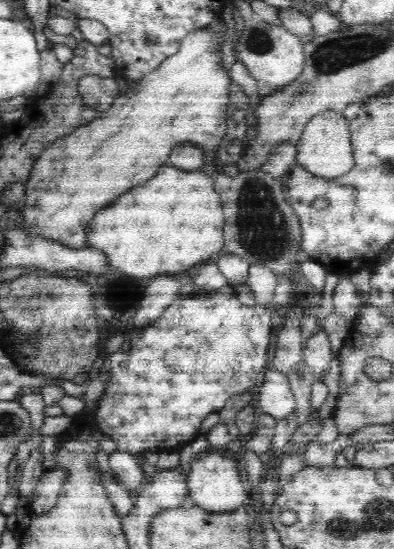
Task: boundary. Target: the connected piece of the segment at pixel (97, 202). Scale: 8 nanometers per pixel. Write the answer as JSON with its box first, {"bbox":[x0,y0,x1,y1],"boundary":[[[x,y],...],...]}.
{"bbox":[19,22,232,248],"boundary":[[[224,22],[216,23],[215,25],[210,25],[207,29],[193,30],[190,34],[187,34],[180,43],[179,49],[172,54],[171,57],[166,58],[166,60],[157,68],[154,69],[151,73],[145,74],[139,81],[133,82],[129,91],[125,94],[122,94],[119,98],[114,100],[114,104],[110,107],[104,114],[101,115],[101,118],[92,120],[85,126],[76,127],[70,134],[63,136],[62,138],[54,141],[50,146],[46,147],[41,151],[41,155],[34,162],[32,170],[30,170],[30,178],[26,182],[26,194],[25,194],[25,206],[22,209],[21,216],[23,219],[19,220],[19,224],[32,235],[40,235],[45,239],[58,240],[64,246],[74,246],[74,248],[80,248],[87,244],[87,238],[84,236],[84,230],[86,226],[90,224],[90,216],[94,216],[98,210],[102,210],[104,206],[108,206],[112,200],[116,200],[120,194],[128,192],[130,188],[146,182],[148,178],[156,176],[160,166],[168,164],[168,158],[170,158],[170,153],[176,145],[181,143],[190,143],[195,145],[198,148],[201,148],[206,153],[212,153],[220,144],[224,134],[226,134],[227,122],[226,118],[228,115],[229,107],[229,97],[230,97],[230,84],[232,80],[222,63],[222,52],[221,46],[222,43],[226,42],[226,25]]]}

